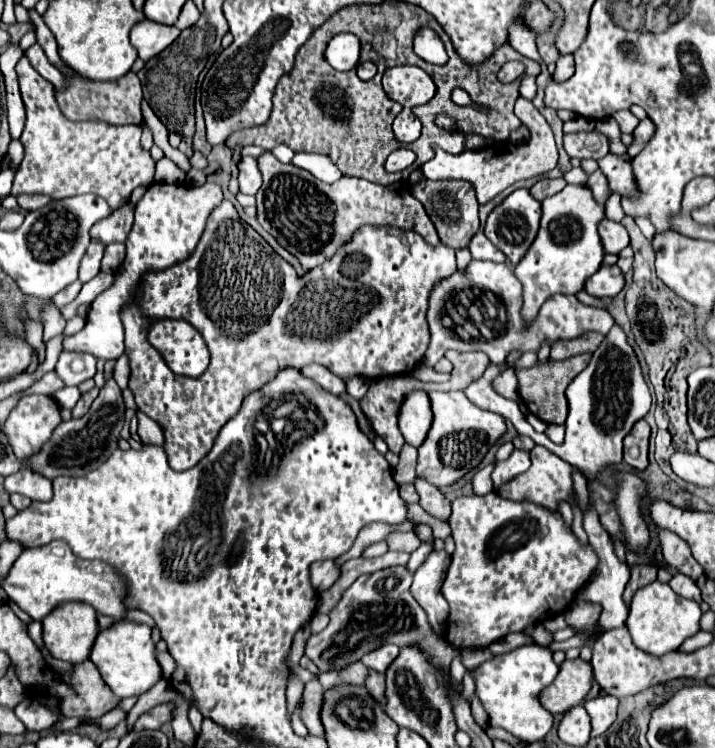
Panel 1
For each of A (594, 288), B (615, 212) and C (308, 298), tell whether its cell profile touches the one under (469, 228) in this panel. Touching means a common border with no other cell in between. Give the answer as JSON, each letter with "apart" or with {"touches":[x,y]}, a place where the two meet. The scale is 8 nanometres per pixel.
{"A":"apart","B":"apart","C":{"touches":[448,246]}}

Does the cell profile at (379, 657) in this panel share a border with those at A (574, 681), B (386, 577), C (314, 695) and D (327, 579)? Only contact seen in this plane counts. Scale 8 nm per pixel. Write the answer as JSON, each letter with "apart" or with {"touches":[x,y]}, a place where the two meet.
{"A":"apart","B":{"touches":[379,647]},"C":"apart","D":"apart"}

